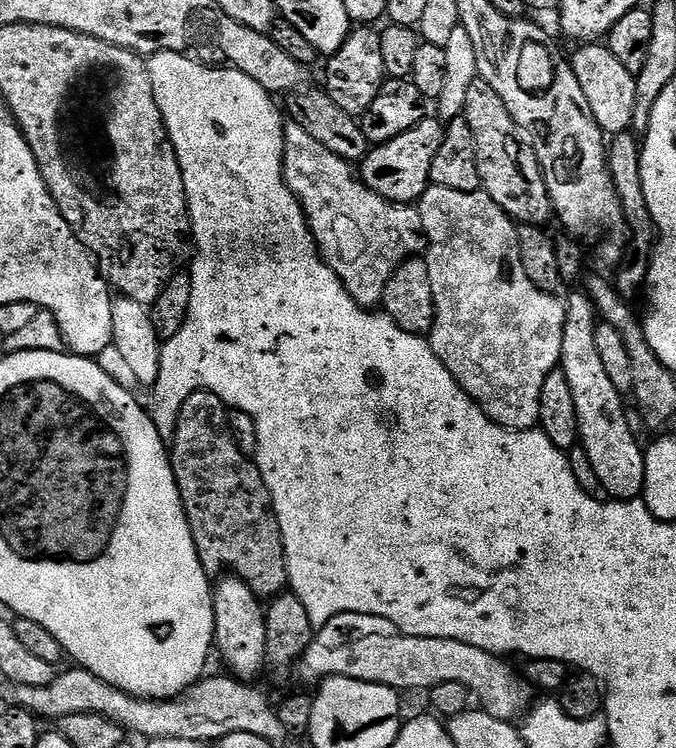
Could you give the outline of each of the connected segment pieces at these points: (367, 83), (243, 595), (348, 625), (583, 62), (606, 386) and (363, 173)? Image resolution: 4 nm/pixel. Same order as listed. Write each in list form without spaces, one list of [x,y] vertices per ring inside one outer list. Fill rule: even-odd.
[[[372,26],[353,27],[346,42],[342,42],[342,50],[327,57],[326,63],[328,65],[324,68],[323,91],[334,98],[336,105],[346,110],[346,114],[357,118],[363,116],[366,110],[370,110],[374,98],[378,98],[378,90],[382,90],[386,79],[380,32]]]
[[[231,574],[225,575],[223,578],[215,581],[212,589],[212,605],[214,606],[214,641],[215,651],[220,651],[220,656],[229,664],[231,675],[235,679],[245,682],[255,681],[255,676],[259,674],[268,664],[268,655],[266,654],[266,611],[265,605],[262,603],[261,597],[256,596],[246,582],[242,582],[242,578]]]
[[[338,614],[330,618],[313,635],[306,654],[300,657],[298,669],[300,676],[311,686],[319,685],[332,676],[345,676],[362,682],[374,682],[382,686],[390,686],[407,694],[411,688],[427,690],[438,686],[442,682],[462,682],[473,697],[480,699],[479,707],[499,720],[515,721],[527,713],[533,703],[534,689],[519,671],[516,672],[507,664],[507,659],[497,653],[478,650],[478,646],[470,646],[466,642],[454,642],[446,638],[422,638],[421,636],[407,636],[400,632],[388,620],[378,618],[374,614]]]
[[[584,42],[576,53],[571,53],[570,63],[578,78],[578,86],[582,86],[582,94],[586,94],[586,102],[590,102],[590,114],[594,122],[609,137],[627,133],[632,127],[634,118],[634,94],[636,78],[633,72],[626,70],[614,54],[600,42]]]
[[[583,291],[567,297],[558,368],[566,374],[566,382],[574,398],[574,410],[578,410],[579,447],[586,450],[586,458],[590,458],[590,466],[594,466],[594,474],[598,474],[603,495],[616,502],[627,502],[643,493],[646,478],[645,449],[642,444],[640,448],[632,433],[632,424],[624,413],[625,397],[616,389],[614,382],[610,382],[598,358],[598,346],[594,346],[597,323],[596,307],[590,297]]]
[[[425,118],[406,134],[398,134],[385,144],[375,145],[364,157],[358,168],[358,175],[365,186],[386,198],[392,204],[415,205],[420,195],[430,187],[430,166],[442,147],[445,125],[436,118]]]

